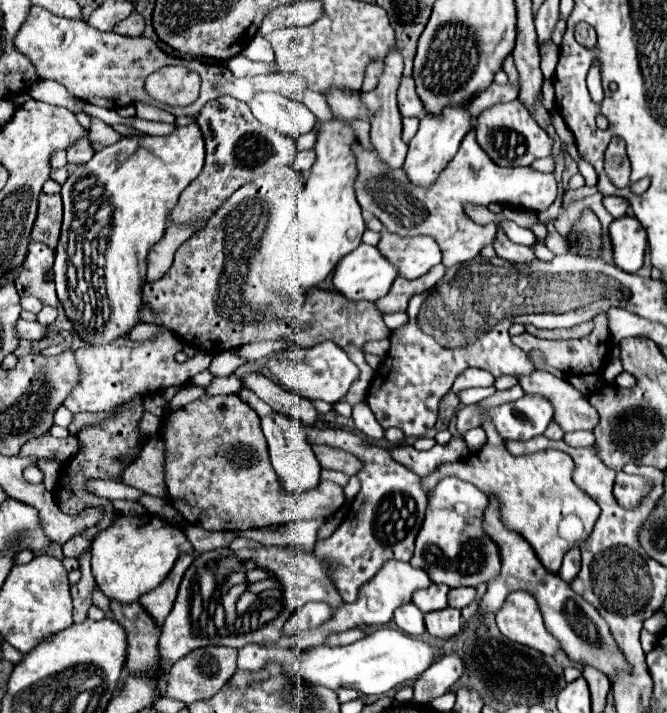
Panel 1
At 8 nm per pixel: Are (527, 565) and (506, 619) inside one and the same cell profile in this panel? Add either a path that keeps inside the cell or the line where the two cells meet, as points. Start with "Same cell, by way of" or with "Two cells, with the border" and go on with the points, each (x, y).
Two cells, with the border (494, 616), (499, 612), (499, 609), (502, 609), (506, 598), (512, 592), (529, 592), (538, 601), (546, 628), (554, 638), (559, 640), (562, 651)

